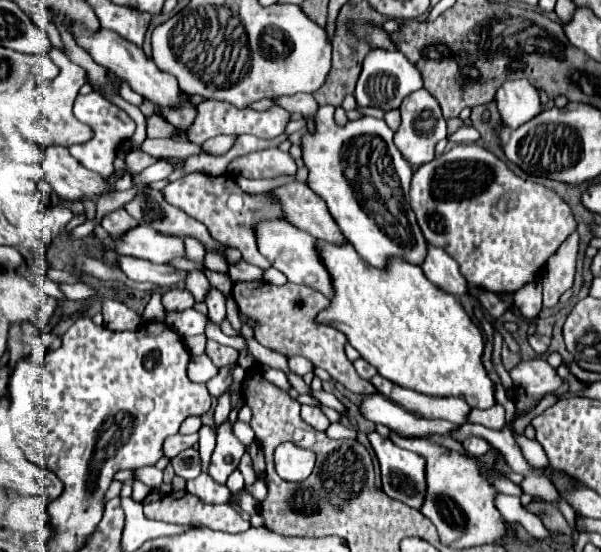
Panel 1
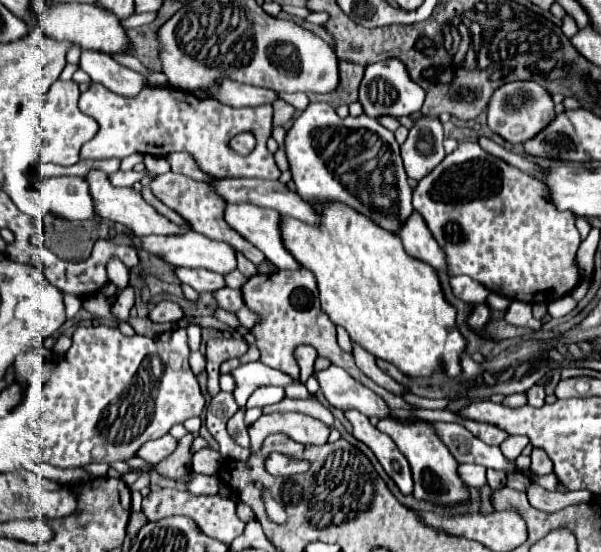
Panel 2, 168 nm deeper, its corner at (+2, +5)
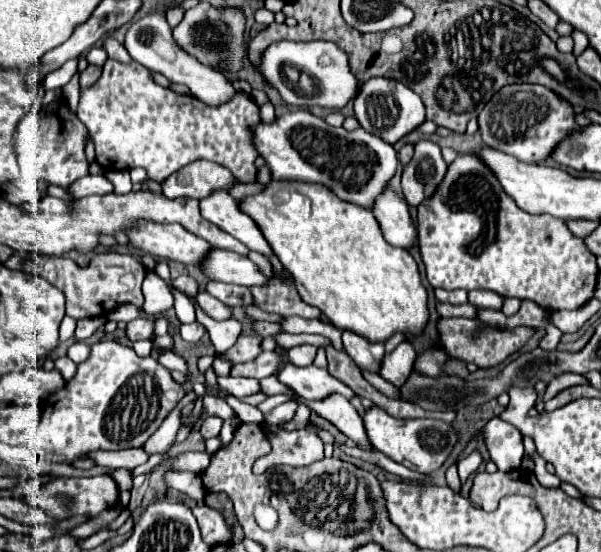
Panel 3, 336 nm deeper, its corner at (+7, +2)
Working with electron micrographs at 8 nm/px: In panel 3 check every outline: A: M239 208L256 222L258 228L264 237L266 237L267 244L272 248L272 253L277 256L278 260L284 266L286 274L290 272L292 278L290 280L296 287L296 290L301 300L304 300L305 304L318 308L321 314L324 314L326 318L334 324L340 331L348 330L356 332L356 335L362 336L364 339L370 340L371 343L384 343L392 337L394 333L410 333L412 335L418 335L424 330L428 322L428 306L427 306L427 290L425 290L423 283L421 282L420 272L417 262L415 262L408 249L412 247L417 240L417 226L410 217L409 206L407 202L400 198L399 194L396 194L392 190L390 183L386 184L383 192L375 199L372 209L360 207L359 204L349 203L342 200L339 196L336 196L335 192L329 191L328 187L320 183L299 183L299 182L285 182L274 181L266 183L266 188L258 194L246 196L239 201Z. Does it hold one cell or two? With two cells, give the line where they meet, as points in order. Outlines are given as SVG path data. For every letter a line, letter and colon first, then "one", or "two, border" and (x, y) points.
A: two, border (371, 209), (371, 213), (383, 237), (391, 245), (407, 249)

